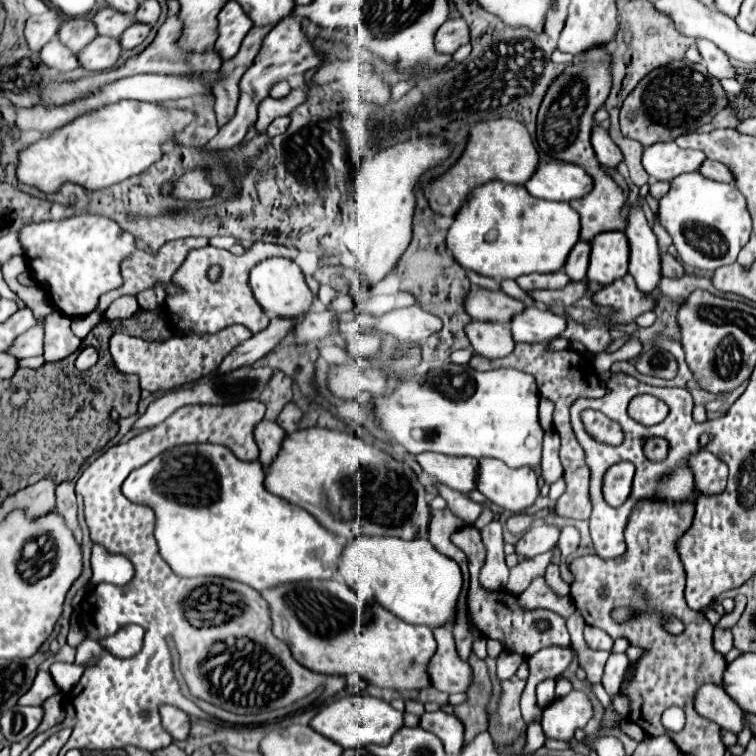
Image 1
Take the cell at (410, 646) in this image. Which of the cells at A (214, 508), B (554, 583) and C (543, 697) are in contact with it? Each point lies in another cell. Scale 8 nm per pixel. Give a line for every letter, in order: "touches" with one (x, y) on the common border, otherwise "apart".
A: touches (292, 581)
B: apart
C: apart

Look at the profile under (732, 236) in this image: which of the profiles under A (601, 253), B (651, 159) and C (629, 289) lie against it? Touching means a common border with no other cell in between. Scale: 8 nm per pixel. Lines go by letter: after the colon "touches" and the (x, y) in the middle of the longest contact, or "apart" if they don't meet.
A: apart
B: touches (683, 172)
C: apart

